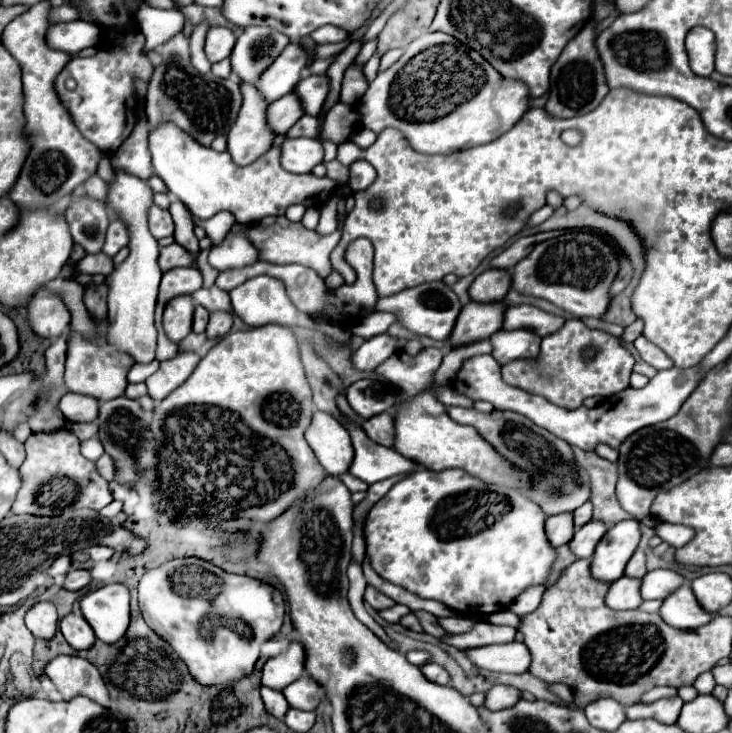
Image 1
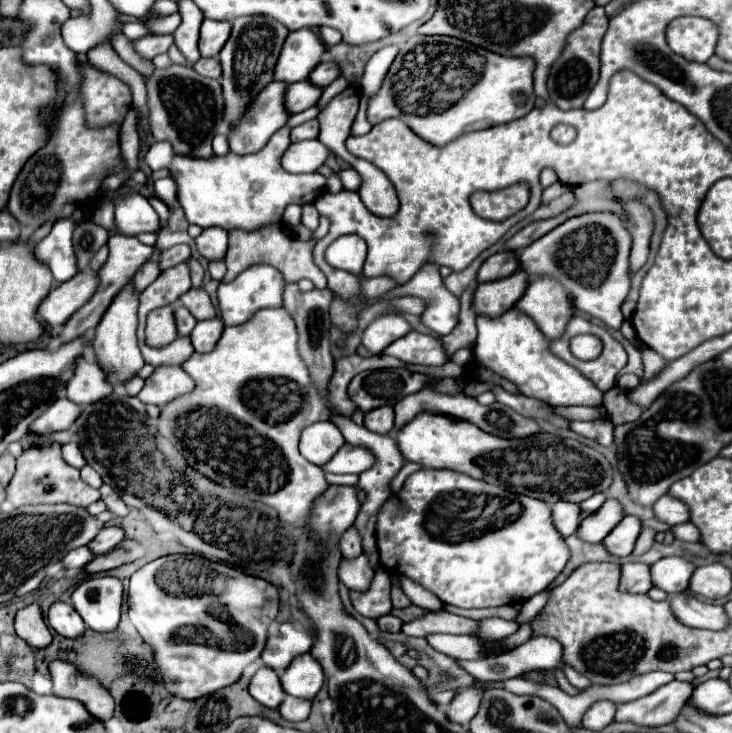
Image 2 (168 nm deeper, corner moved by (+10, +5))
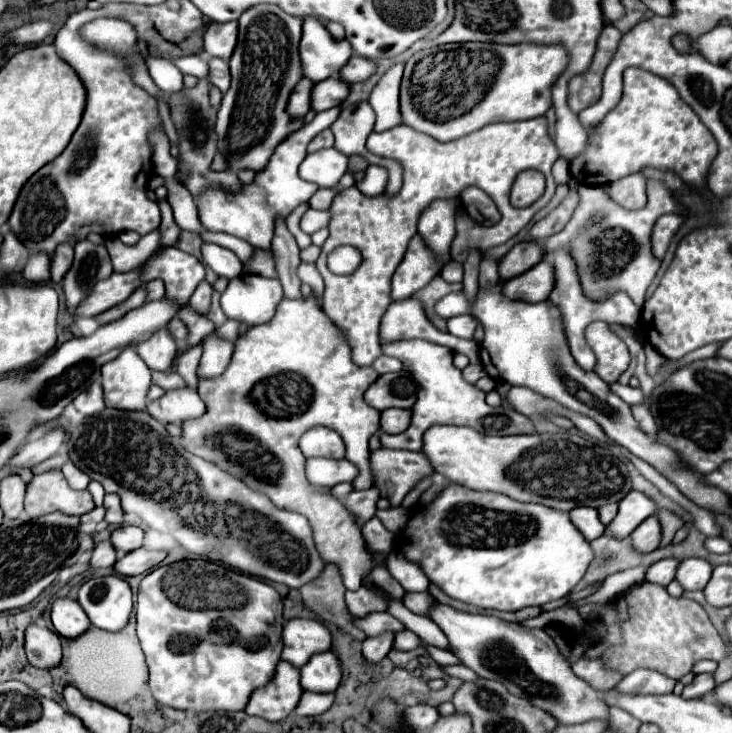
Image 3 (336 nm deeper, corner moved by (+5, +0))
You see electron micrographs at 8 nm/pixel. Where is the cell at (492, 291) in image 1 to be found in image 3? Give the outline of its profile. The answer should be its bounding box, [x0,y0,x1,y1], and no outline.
[499,241,543,281]

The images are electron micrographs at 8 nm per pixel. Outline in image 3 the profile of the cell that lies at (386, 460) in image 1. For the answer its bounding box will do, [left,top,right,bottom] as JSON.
[307,459,359,487]

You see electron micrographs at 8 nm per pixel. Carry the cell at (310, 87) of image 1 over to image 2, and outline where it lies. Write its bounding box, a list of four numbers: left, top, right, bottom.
[310,60,340,88]

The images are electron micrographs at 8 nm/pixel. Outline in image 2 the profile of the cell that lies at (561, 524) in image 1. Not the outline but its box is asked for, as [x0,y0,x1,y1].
[552,500,582,538]

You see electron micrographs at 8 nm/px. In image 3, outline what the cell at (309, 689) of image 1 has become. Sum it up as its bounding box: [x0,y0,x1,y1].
[301,651,341,693]

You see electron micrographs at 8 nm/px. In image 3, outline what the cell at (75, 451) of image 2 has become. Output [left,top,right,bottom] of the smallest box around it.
[61,461,91,489]

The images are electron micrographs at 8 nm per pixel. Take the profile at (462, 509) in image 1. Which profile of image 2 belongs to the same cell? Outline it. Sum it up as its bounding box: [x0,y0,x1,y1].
[376,468,570,608]

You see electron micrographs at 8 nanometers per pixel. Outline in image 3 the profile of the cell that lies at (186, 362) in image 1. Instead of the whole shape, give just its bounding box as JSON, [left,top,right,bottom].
[147,387,205,425]

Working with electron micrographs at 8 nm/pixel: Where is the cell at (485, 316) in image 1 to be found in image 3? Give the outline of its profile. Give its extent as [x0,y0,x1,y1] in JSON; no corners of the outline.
[503,259,553,303]

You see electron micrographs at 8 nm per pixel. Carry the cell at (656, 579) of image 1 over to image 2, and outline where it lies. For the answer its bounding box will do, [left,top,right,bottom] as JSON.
[652,556,696,592]

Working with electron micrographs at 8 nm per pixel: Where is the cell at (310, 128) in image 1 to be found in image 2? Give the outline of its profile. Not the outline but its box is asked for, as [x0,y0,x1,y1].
[292,120,320,142]

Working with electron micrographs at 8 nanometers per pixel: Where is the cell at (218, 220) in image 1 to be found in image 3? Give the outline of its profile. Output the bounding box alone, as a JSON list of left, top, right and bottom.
[201,243,241,279]

